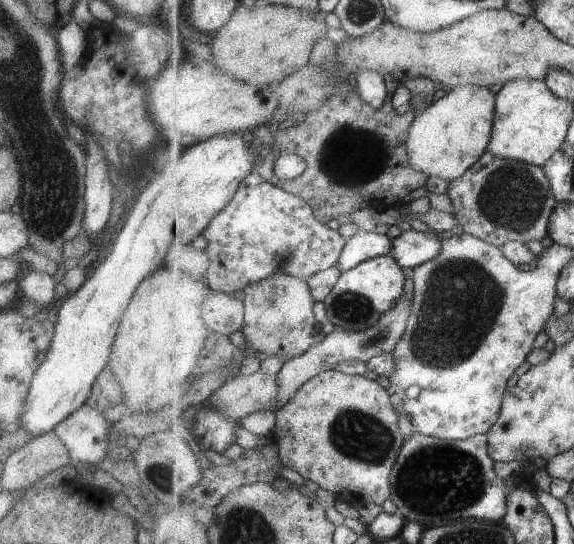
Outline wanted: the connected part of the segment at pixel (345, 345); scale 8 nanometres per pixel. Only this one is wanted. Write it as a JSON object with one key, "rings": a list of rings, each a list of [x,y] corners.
{"rings":[[[400,300],[394,311],[384,315],[375,327],[365,331],[349,331],[336,328],[323,343],[317,344],[306,354],[284,364],[282,370],[276,376],[281,387],[278,391],[275,411],[278,412],[280,409],[283,409],[310,379],[330,369],[336,369],[341,362],[366,361],[368,363],[381,354],[394,353],[406,332],[412,306],[413,300],[409,304],[409,308]]]}

